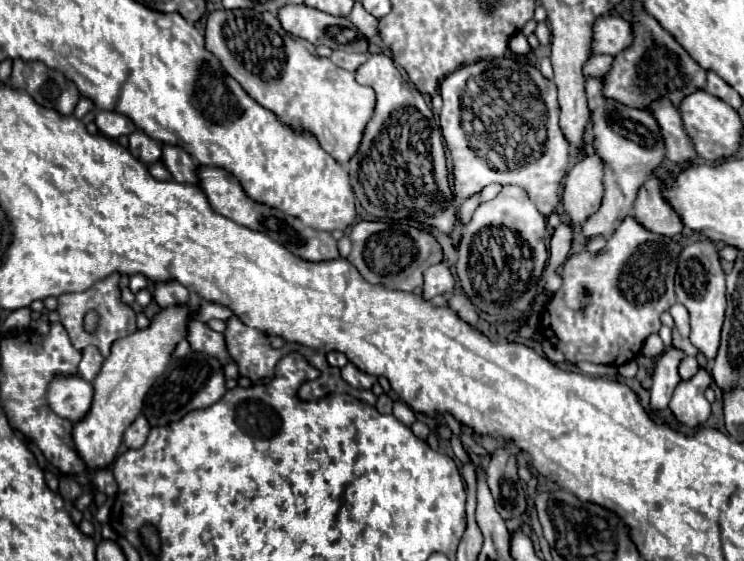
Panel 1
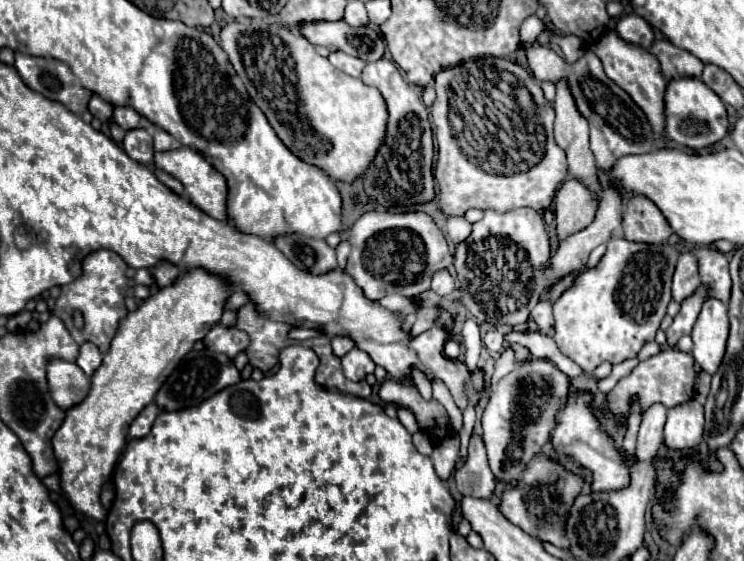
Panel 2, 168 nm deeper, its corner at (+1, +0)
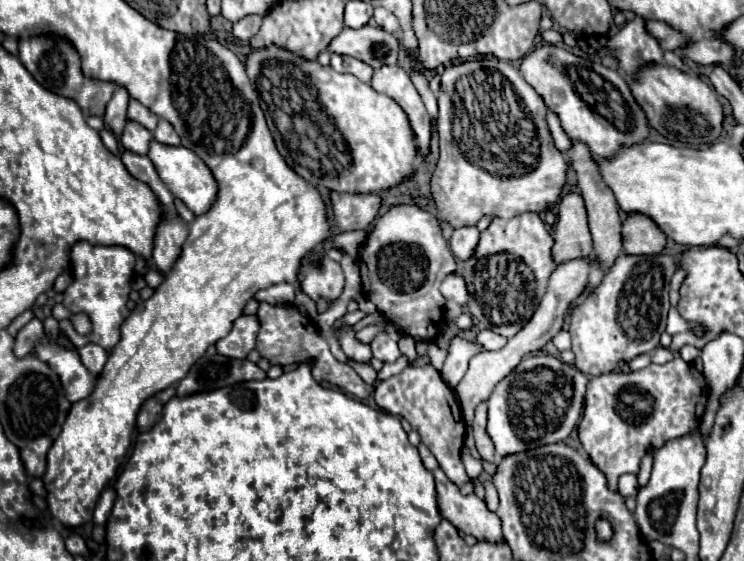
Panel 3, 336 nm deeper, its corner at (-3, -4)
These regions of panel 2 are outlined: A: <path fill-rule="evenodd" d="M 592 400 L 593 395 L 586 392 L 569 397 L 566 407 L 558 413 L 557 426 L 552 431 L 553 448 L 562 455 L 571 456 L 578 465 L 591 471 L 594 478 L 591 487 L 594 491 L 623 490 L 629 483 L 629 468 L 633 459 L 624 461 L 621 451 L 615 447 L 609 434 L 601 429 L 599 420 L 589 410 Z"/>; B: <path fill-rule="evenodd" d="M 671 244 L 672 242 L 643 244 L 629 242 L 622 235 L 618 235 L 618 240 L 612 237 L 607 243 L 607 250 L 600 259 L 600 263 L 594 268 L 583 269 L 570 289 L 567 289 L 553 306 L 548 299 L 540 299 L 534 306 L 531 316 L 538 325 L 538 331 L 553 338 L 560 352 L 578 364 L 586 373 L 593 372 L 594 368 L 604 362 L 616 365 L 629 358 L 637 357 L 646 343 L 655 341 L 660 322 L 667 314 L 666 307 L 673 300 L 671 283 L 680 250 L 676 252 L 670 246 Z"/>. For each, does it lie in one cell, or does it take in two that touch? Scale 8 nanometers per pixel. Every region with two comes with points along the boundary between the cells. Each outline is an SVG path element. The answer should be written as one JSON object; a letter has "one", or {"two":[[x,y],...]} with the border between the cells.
{"A":"one","B":{"two":[[553,306],[554,322],[553,337]]}}

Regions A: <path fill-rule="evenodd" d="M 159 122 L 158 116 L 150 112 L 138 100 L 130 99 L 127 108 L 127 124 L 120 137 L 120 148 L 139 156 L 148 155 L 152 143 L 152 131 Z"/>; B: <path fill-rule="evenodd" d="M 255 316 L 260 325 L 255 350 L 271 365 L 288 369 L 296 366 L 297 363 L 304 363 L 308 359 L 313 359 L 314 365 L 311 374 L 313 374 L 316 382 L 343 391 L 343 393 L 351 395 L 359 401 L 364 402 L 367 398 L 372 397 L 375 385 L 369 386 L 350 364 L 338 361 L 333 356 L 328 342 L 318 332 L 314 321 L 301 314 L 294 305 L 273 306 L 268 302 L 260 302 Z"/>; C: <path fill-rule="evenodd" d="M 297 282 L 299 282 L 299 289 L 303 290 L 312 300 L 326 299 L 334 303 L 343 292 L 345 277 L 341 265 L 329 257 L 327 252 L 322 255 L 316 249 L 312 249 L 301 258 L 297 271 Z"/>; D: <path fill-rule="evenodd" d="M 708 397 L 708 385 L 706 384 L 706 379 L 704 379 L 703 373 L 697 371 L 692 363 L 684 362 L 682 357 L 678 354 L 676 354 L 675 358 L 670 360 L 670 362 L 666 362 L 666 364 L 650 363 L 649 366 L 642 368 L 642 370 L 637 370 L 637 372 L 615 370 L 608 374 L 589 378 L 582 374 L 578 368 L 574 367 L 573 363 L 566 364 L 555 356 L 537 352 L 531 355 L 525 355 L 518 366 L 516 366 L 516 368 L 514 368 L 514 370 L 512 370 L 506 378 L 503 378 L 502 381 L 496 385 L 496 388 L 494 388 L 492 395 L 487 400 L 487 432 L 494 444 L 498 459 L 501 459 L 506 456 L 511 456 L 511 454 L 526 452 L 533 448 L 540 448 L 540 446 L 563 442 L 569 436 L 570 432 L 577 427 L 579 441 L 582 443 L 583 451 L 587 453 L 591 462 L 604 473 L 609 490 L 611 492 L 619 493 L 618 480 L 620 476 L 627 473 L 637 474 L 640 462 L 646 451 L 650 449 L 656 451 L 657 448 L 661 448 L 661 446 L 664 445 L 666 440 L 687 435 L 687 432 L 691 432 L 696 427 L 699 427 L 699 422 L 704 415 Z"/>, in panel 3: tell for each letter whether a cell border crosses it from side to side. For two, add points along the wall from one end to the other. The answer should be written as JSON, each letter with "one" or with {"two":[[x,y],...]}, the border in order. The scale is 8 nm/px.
{"A":{"two":[[127,121],[136,121],[151,131]]},"B":"one","C":"one","D":{"two":[[590,378],[584,393],[584,402],[577,426]]}}

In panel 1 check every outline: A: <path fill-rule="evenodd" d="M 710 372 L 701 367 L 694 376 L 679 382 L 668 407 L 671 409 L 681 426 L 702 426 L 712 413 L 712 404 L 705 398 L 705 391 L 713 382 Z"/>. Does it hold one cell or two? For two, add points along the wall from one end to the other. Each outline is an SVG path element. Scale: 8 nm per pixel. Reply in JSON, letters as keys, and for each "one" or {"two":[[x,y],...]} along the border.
{"A":"one"}

